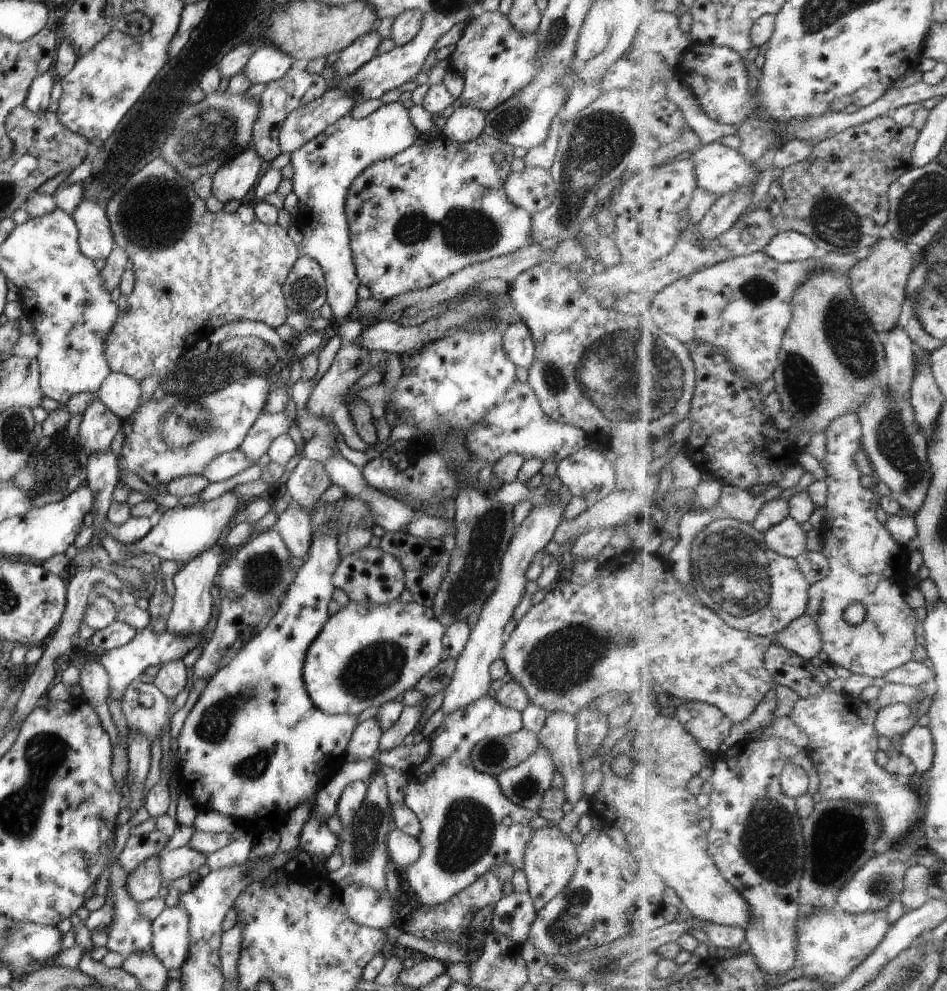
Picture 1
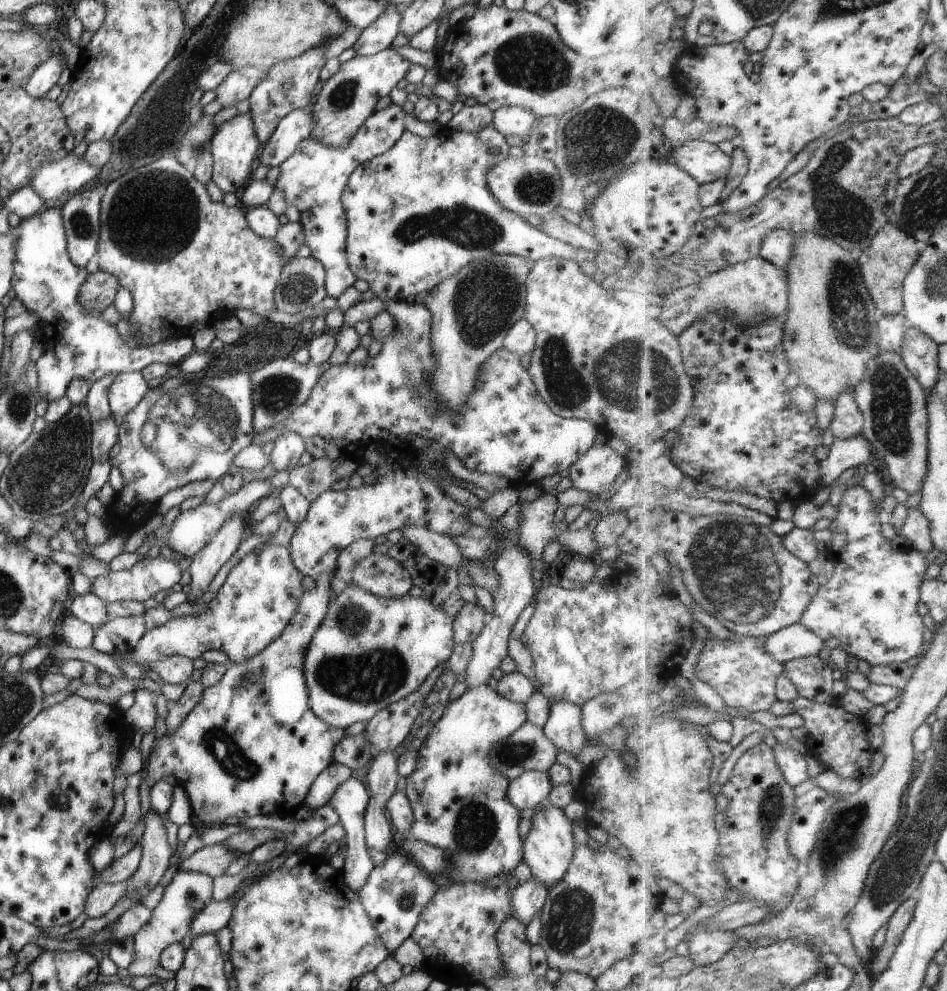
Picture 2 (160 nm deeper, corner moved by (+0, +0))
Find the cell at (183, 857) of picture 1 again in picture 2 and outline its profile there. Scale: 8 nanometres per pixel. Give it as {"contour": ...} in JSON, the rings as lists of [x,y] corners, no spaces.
{"contour":[[[223,844],[205,846],[191,856],[181,860],[178,864],[179,872],[195,872],[205,874],[211,878],[223,875],[229,862],[233,862],[240,853],[227,850]]]}

